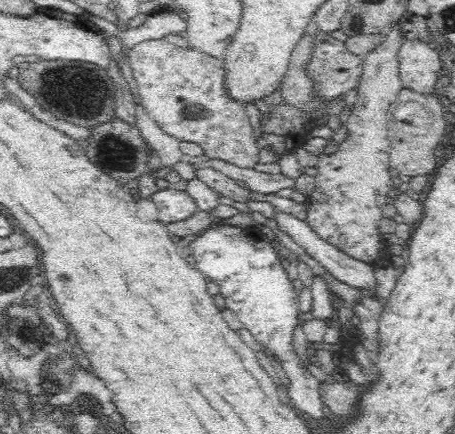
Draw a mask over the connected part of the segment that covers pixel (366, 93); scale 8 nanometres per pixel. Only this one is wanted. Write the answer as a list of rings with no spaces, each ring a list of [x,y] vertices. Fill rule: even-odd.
[[[391,21],[388,25],[389,32],[383,36],[381,44],[376,44],[362,59],[363,70],[356,90],[357,102],[353,104],[353,110],[345,124],[345,140],[339,142],[337,151],[333,154],[317,158],[314,167],[317,168],[318,175],[315,177],[313,192],[321,198],[311,196],[304,203],[305,222],[311,226],[311,230],[343,251],[343,254],[364,263],[373,262],[372,257],[363,255],[377,246],[381,234],[377,229],[377,220],[363,220],[363,212],[375,212],[385,202],[383,196],[389,192],[389,188],[393,188],[389,173],[390,141],[386,138],[386,108],[398,101],[397,92],[404,89],[397,77],[399,63],[396,54],[405,39],[397,21]],[[333,208],[343,212],[333,212]]]

